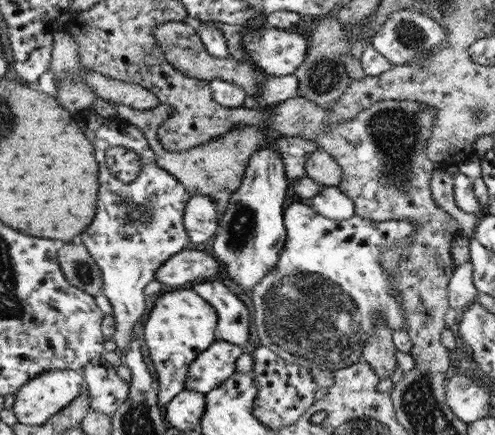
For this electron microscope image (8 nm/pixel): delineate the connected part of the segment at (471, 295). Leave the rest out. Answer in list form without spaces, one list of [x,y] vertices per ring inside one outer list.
[[[470,260],[455,268],[449,284],[449,292],[452,308],[456,310],[470,306],[470,302],[476,302],[479,290],[475,286],[474,266]]]

